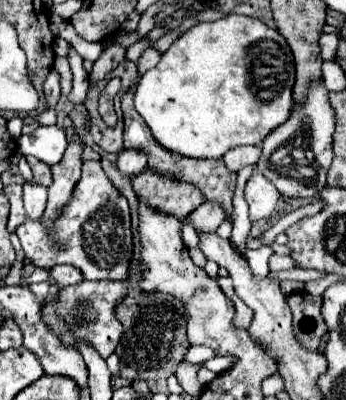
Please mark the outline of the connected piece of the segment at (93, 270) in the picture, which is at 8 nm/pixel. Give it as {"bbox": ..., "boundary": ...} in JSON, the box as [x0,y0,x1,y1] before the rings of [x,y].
{"bbox":[16,161,132,279],"boundary":[[[84,161],[82,163],[82,177],[76,183],[70,201],[62,207],[60,217],[50,225],[44,219],[26,219],[16,229],[22,249],[26,257],[40,267],[54,267],[54,265],[72,265],[82,271],[84,279],[126,279],[130,273],[132,261],[132,225],[130,225],[130,207],[126,197],[110,183],[106,173],[102,171],[98,161]]]}

